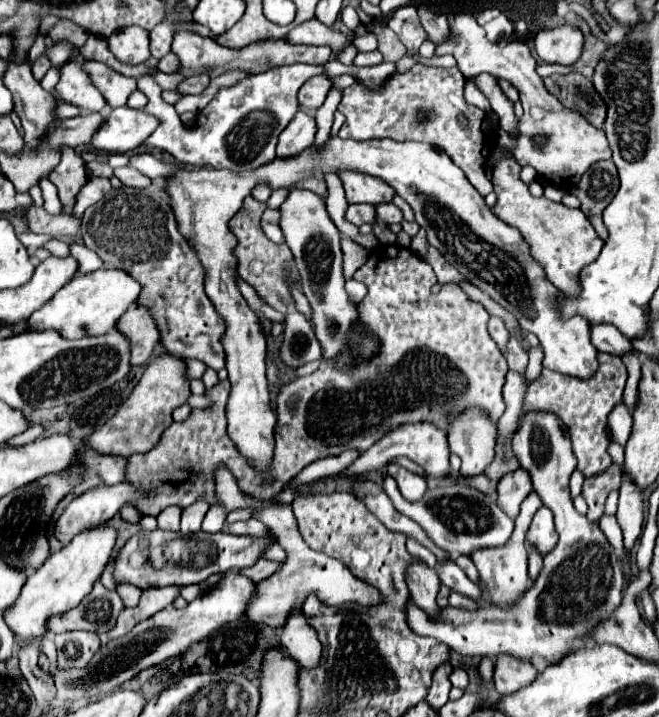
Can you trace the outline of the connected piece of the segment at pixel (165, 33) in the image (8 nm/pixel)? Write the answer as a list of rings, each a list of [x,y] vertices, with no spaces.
[[[164,19],[150,31],[150,51],[154,59],[162,59],[164,55],[170,53],[172,37],[176,31],[194,31],[202,37],[214,37],[210,29],[194,23],[194,21],[174,21],[174,19]]]

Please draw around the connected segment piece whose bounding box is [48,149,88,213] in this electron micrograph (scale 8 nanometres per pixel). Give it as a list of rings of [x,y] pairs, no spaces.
[[[64,149],[60,165],[48,175],[48,179],[58,187],[58,197],[62,201],[64,211],[72,213],[76,193],[88,179],[84,161],[80,157],[76,157],[74,149]]]

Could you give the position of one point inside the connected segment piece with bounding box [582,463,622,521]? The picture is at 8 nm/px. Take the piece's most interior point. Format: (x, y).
(596, 489)

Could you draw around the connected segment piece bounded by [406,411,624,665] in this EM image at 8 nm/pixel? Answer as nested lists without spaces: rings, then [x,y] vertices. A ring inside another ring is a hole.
[[[546,411],[524,413],[520,427],[512,435],[512,451],[518,463],[530,473],[534,491],[540,495],[542,503],[552,509],[556,531],[560,535],[554,551],[544,557],[544,567],[532,589],[508,611],[492,605],[476,611],[446,607],[436,621],[430,621],[422,609],[408,601],[406,615],[414,633],[434,637],[460,655],[496,657],[500,653],[510,653],[528,661],[534,655],[542,655],[554,665],[574,651],[572,645],[576,641],[588,639],[590,631],[594,631],[598,623],[610,619],[618,609],[622,603],[624,573],[620,557],[610,547],[600,527],[590,523],[572,505],[568,479],[576,469],[576,459],[566,425],[558,415]]]

